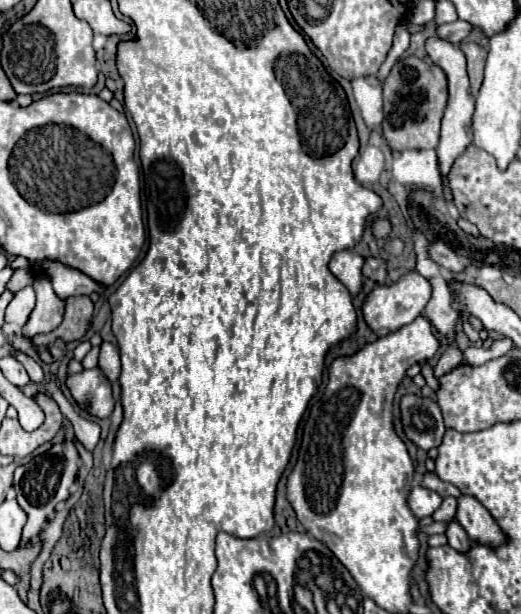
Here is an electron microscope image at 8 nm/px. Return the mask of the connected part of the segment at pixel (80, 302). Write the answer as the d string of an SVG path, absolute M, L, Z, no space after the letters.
M89 296L67 298L65 316L63 316L63 322L59 324L59 328L51 334L43 334L43 336L33 338L33 344L37 344L41 348L41 358L45 362L51 362L51 356L47 354L47 346L53 344L55 338L63 338L67 342L79 340L87 332L91 316L93 316L93 302Z

